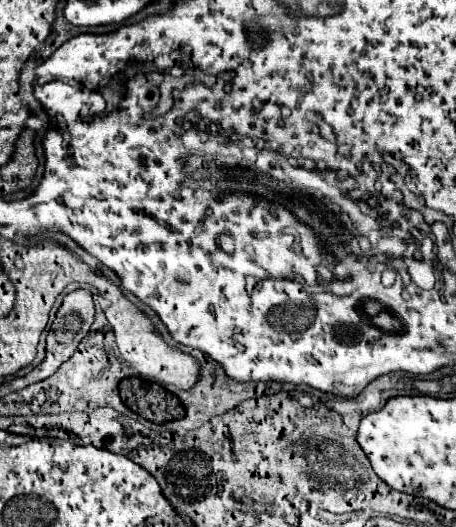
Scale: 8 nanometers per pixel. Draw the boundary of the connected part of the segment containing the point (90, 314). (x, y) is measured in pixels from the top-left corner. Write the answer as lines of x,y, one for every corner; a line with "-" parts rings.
73,290
65,294
61,308
55,314
51,332
47,334
45,366
33,370
45,370
45,378
53,376
57,368
67,362
77,350
83,336
89,332
95,320
95,304
89,290

